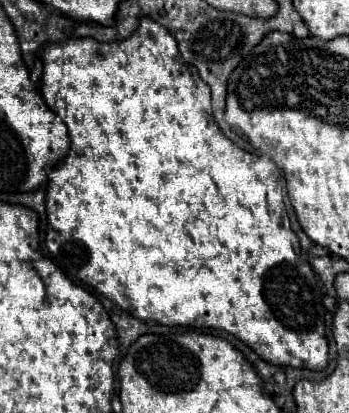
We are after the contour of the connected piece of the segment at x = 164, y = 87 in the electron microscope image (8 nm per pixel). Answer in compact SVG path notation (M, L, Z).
M142 17L140 23L138 23L138 29L126 37L124 41L120 43L98 43L96 39L92 37L84 37L84 39L74 39L74 41L68 41L68 43L46 43L44 49L42 49L42 61L44 61L44 71L42 71L42 87L40 87L40 93L42 93L42 99L46 101L46 105L66 123L68 127L68 135L70 135L70 149L68 149L68 155L54 167L46 167L46 173L48 173L48 183L46 183L46 215L48 215L48 231L46 231L46 239L44 239L44 247L46 251L52 255L52 259L56 261L58 267L66 269L68 275L92 285L98 293L102 293L104 297L108 297L110 301L114 301L116 305L120 305L124 311L128 311L132 317L138 317L138 319L144 319L144 321L156 321L156 323L162 323L162 325L180 325L180 327L206 327L206 329L222 329L234 337L238 337L240 341L244 341L254 353L258 353L264 361L270 361L274 365L292 365L292 367L302 367L302 369L324 369L328 365L328 339L326 339L326 315L328 311L324 309L322 305L322 297L324 297L324 285L320 283L318 275L314 273L314 269L310 267L310 263L304 263L304 259L300 257L300 249L294 249L294 245L298 243L296 241L296 235L292 233L290 229L290 221L288 221L288 215L286 215L286 209L282 207L284 201L282 201L282 187L280 187L280 171L274 167L274 163L270 161L270 157L258 157L258 155L252 155L252 153L246 153L244 149L240 149L238 145L234 145L232 141L228 141L220 129L216 127L216 121L212 119L212 107L210 107L210 87L198 77L198 71L196 67L188 65L186 61L182 63L180 59L180 51L178 51L178 45L174 41L174 37L168 33L166 27L162 27L160 23L152 21L150 17Z

